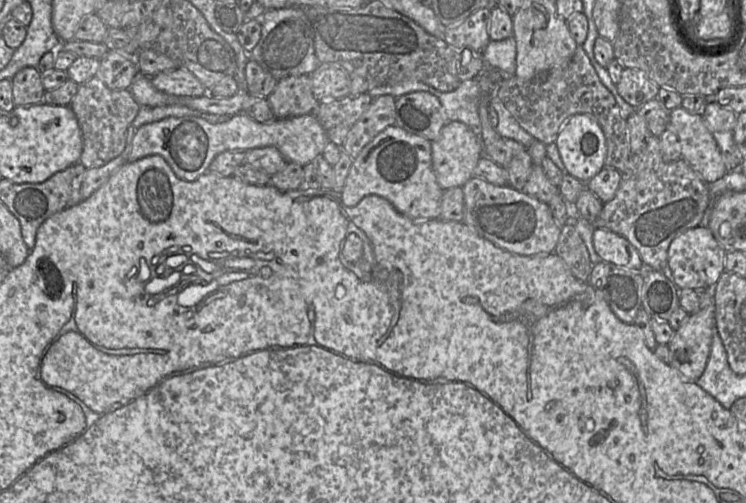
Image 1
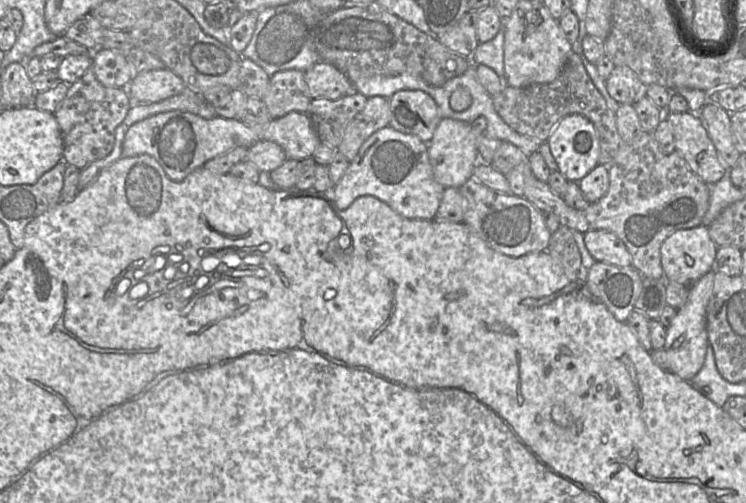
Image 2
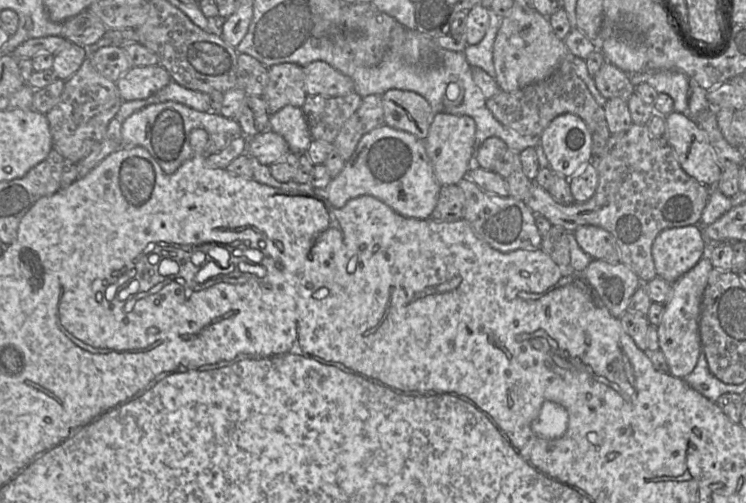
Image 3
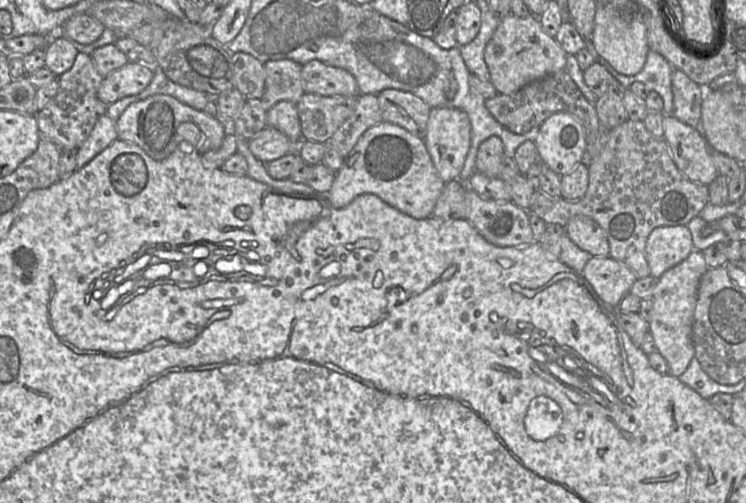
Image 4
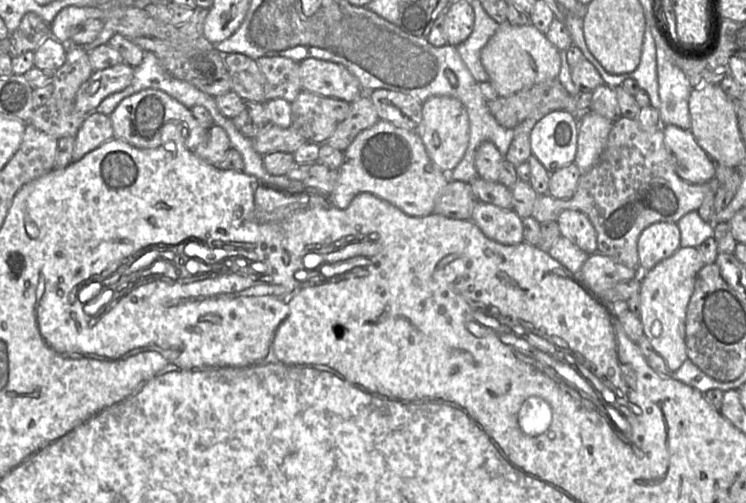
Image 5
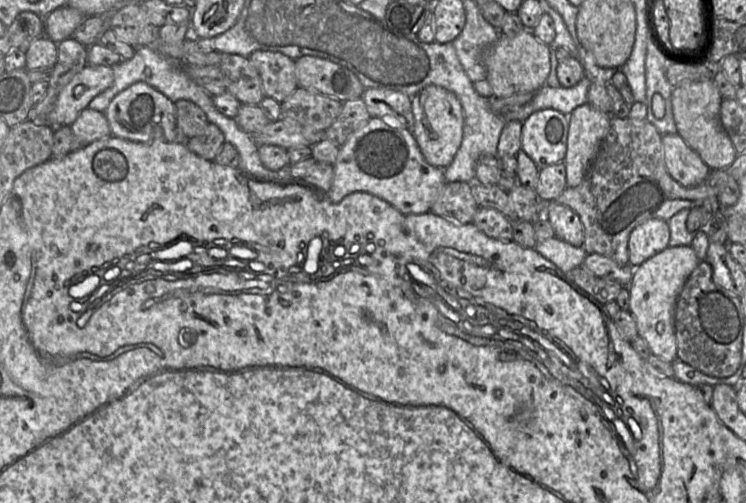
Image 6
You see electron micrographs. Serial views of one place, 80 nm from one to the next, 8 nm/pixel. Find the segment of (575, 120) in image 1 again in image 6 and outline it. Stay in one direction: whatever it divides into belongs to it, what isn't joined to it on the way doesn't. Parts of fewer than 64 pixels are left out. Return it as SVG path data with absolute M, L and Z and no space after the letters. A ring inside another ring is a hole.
M543 109L522 122L522 150L541 170L563 163L567 151L569 115L554 109Z

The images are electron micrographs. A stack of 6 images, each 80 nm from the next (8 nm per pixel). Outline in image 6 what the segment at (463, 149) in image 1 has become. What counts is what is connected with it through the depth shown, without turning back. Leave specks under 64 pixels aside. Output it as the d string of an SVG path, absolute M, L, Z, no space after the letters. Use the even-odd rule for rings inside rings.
M429 85L411 96L412 132L426 161L444 170L453 161L463 139L464 115L457 96L437 85Z

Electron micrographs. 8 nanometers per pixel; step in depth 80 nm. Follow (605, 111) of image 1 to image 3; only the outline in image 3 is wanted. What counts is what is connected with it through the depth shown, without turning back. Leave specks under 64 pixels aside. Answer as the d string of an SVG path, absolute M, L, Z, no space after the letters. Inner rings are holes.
M569 59L564 60L547 79L517 91L500 91L497 95L488 98L486 104L500 123L527 136L540 136L559 115L571 113L579 116L591 133L594 158L600 156L612 135L605 118L604 107L596 102L585 82L576 74L574 65Z

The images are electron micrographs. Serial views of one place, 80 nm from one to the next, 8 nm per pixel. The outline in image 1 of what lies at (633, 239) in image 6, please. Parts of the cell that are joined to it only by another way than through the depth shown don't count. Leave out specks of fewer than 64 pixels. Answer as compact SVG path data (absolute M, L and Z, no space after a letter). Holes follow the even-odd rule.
M698 225L677 236L667 254L668 273L680 289L713 288L725 271L726 251L720 246L708 226Z

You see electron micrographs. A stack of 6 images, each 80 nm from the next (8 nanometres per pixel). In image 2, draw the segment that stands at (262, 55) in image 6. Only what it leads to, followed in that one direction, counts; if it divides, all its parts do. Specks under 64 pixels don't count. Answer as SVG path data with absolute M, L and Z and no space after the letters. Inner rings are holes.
M289 69L274 73L270 76L268 90L262 100L272 119L283 117L292 111L307 113L312 97L304 72Z

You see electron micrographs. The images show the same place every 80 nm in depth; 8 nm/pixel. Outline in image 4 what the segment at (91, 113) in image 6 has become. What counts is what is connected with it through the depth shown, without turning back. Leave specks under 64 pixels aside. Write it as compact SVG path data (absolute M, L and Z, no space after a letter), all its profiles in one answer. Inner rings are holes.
M101 116L89 137L77 149L77 170L83 168L117 139L118 134L115 121L109 116Z

